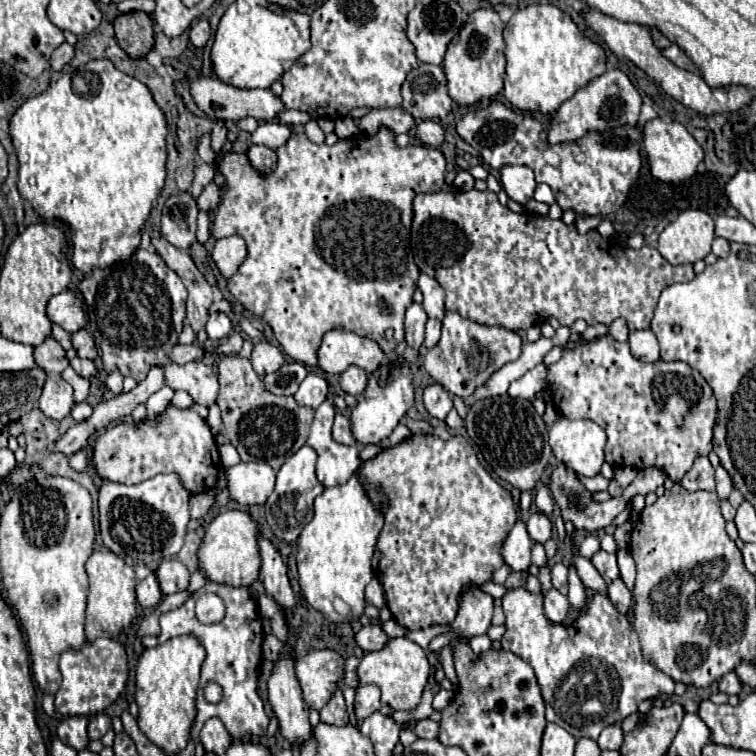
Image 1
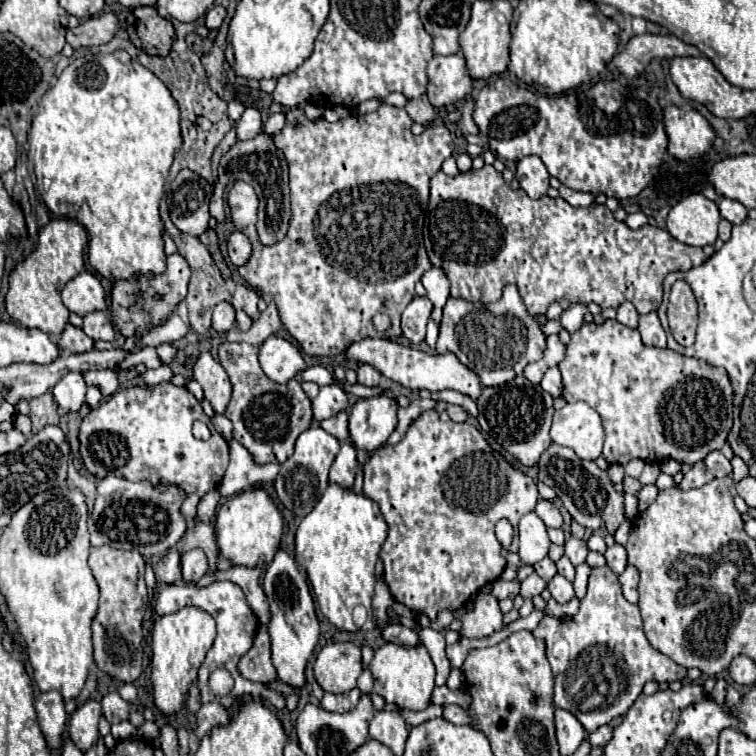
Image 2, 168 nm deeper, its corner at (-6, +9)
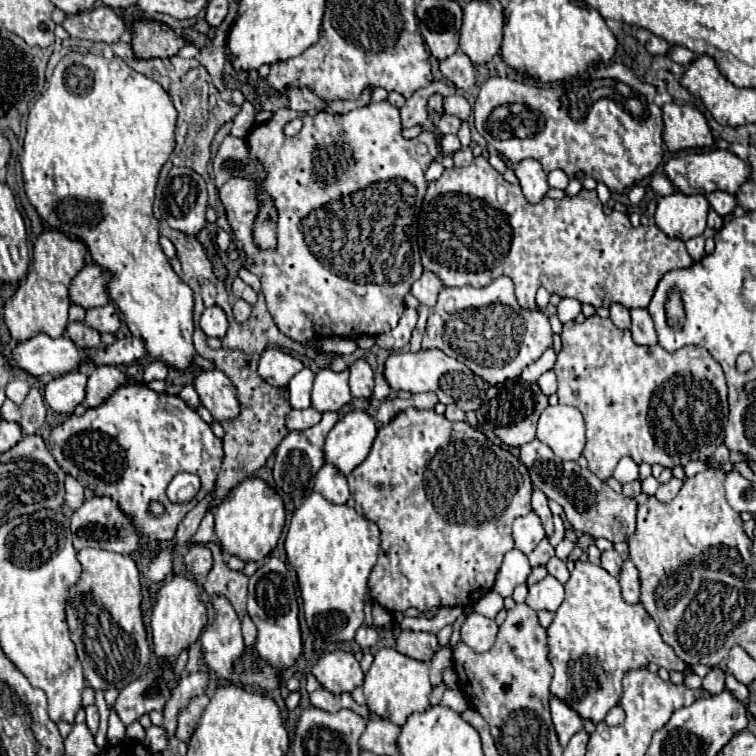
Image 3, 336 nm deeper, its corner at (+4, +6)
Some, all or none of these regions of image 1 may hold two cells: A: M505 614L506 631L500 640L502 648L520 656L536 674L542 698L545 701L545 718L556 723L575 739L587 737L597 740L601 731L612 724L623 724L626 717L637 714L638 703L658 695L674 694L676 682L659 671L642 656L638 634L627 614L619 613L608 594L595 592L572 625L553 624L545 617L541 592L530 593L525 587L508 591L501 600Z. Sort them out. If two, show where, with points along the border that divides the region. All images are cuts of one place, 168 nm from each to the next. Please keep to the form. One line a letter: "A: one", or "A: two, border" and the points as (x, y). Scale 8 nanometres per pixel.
A: one

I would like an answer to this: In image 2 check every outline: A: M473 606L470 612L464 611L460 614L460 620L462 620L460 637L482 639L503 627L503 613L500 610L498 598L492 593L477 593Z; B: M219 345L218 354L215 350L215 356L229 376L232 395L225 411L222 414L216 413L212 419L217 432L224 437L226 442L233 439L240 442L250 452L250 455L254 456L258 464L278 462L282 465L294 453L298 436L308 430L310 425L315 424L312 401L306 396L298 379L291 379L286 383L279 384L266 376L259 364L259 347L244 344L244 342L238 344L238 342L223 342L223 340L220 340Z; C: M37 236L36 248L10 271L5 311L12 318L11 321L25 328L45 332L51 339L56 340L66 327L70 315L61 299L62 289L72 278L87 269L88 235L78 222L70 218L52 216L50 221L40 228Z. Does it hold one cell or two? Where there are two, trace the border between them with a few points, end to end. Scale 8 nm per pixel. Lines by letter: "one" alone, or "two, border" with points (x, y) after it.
A: one
B: two, border (223, 412), (232, 425), (233, 438)
C: one

